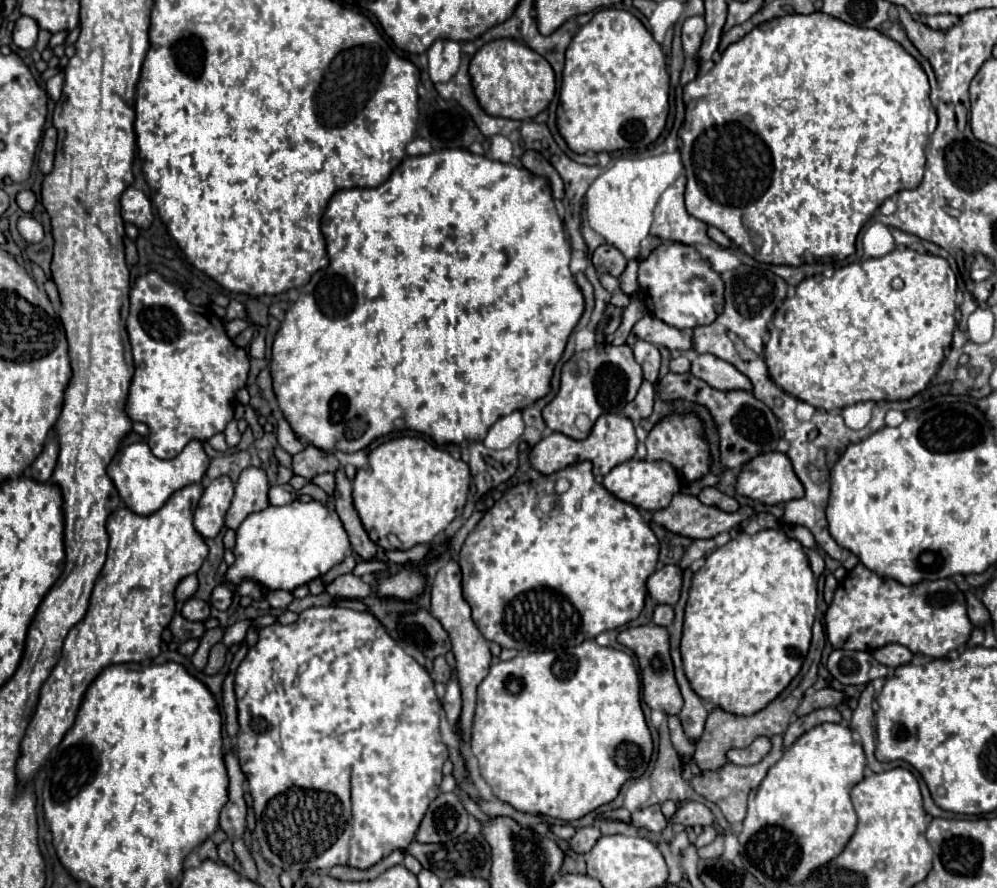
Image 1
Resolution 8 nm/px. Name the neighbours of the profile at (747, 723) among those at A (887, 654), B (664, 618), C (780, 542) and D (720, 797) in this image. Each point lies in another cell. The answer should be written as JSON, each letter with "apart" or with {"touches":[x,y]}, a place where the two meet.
{"A":"apart","B":"apart","C":{"touches":[761,708]},"D":{"touches":[716,770]}}

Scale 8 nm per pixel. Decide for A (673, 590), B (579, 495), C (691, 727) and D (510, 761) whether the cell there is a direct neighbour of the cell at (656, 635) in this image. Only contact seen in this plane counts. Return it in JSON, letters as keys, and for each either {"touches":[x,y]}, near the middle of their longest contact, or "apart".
{"A":"apart","B":{"touches":[624,626]},"C":{"touches":[681,695]},"D":{"touches":[639,675]}}

